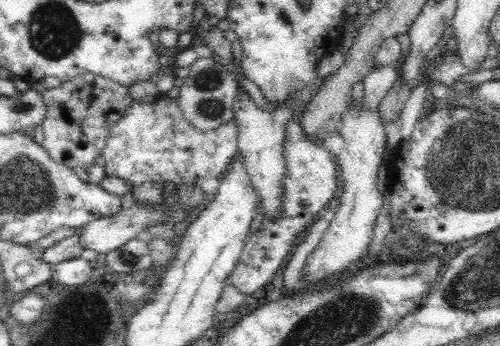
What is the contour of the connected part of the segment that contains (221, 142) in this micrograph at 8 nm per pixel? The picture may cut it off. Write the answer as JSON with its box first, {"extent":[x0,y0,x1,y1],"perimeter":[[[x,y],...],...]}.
{"extent":[101,93,238,189],"perimeter":[[[166,93],[161,94],[154,102],[145,102],[133,99],[132,105],[126,113],[112,125],[107,137],[106,145],[101,151],[104,158],[102,169],[106,177],[117,177],[130,182],[132,186],[144,183],[164,185],[172,182],[175,189],[180,186],[195,186],[210,176],[220,177],[226,171],[226,165],[234,157],[238,149],[238,124],[235,117],[228,124],[222,124],[208,131],[196,129],[185,117],[177,104],[177,100],[169,98]]]}

